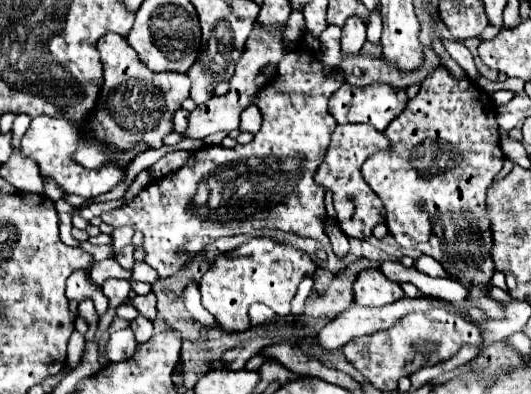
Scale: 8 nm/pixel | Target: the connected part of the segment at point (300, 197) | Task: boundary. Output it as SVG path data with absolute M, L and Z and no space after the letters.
M307 50L287 52L277 66L277 74L259 90L259 100L255 106L261 110L261 130L255 134L253 142L237 144L235 148L223 146L203 146L191 152L185 166L177 172L151 182L125 206L103 214L103 222L111 226L131 226L143 234L141 250L145 252L145 262L159 272L161 278L169 278L183 270L197 254L203 254L217 238L247 234L259 228L295 232L299 236L309 236L319 240L331 254L329 238L325 232L325 190L315 184L313 176L317 166L329 148L331 132L337 122L327 112L329 96L343 84L343 72L325 76L321 62Z

